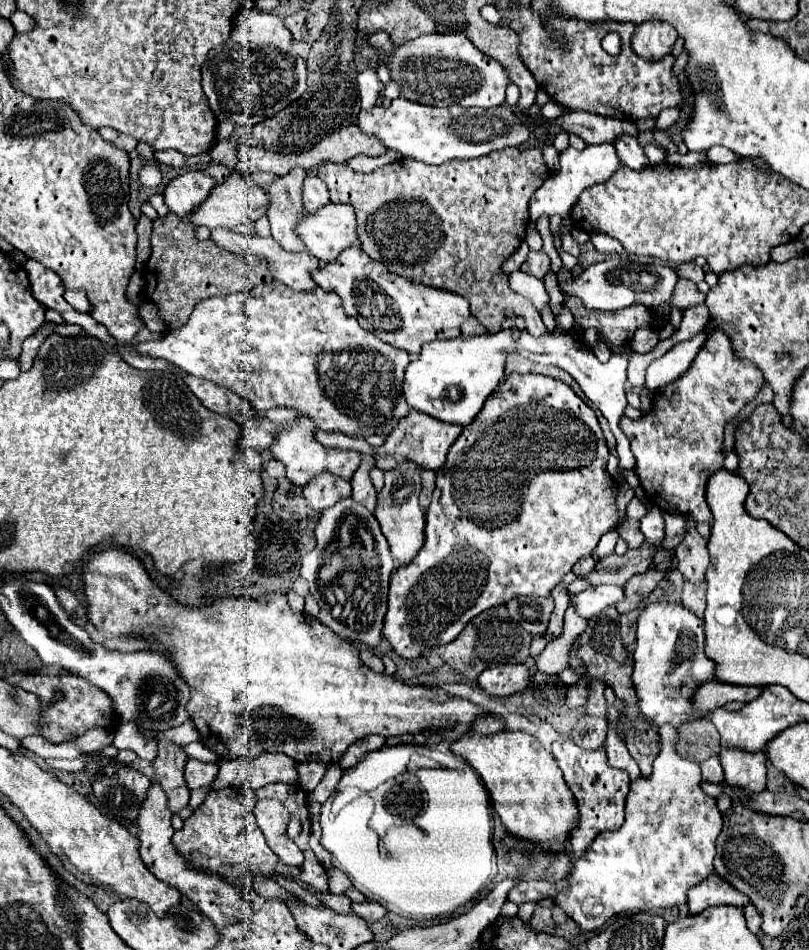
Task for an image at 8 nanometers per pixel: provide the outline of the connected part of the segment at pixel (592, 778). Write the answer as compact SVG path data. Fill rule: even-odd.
M573 740L553 742L553 756L559 762L559 768L563 770L567 786L575 794L581 812L579 828L575 828L571 834L573 851L570 861L571 871L573 862L585 852L585 848L595 840L597 834L605 830L617 830L623 824L623 806L625 806L625 796L629 792L629 776L623 770L615 770L607 766L605 750L583 750Z

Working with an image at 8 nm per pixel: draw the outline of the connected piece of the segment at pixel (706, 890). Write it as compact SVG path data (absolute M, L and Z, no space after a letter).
M711 874L701 884L693 886L687 896L689 912L699 914L709 906L717 904L733 904L733 906L745 906L749 898L743 892L737 892L727 880L721 880L717 874Z

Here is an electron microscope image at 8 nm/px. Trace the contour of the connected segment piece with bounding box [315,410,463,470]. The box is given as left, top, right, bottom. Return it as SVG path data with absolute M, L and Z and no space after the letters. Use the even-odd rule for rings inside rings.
M411 410L409 416L405 416L405 420L401 420L401 424L387 436L385 444L375 448L375 446L369 446L365 440L355 440L355 438L349 438L341 432L323 432L319 430L315 434L315 438L325 444L325 446L333 446L333 448L351 448L351 450L357 450L361 454L369 454L373 458L377 456L393 456L397 460L411 460L415 462L417 466L425 468L425 470L439 470L443 464L445 464L445 458L447 458L447 450L451 448L451 444L457 440L457 436L461 434L461 426L457 424L445 424L445 422L439 422L439 420L433 420L431 416L423 414L423 412L417 412L417 410Z

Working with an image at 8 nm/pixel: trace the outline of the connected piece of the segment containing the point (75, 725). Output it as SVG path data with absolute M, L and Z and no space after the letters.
M27 674L23 676L23 680L17 684L19 688L33 692L39 696L41 704L49 704L49 708L43 712L45 716L45 728L43 728L43 736L53 742L65 742L71 740L75 736L83 736L85 730L99 726L99 728L107 728L109 732L115 732L117 728L117 716L113 714L111 708L111 700L105 692L101 692L99 688L91 686L87 680L81 680L77 676L63 676L63 678L53 678L53 676L43 676L43 674Z

